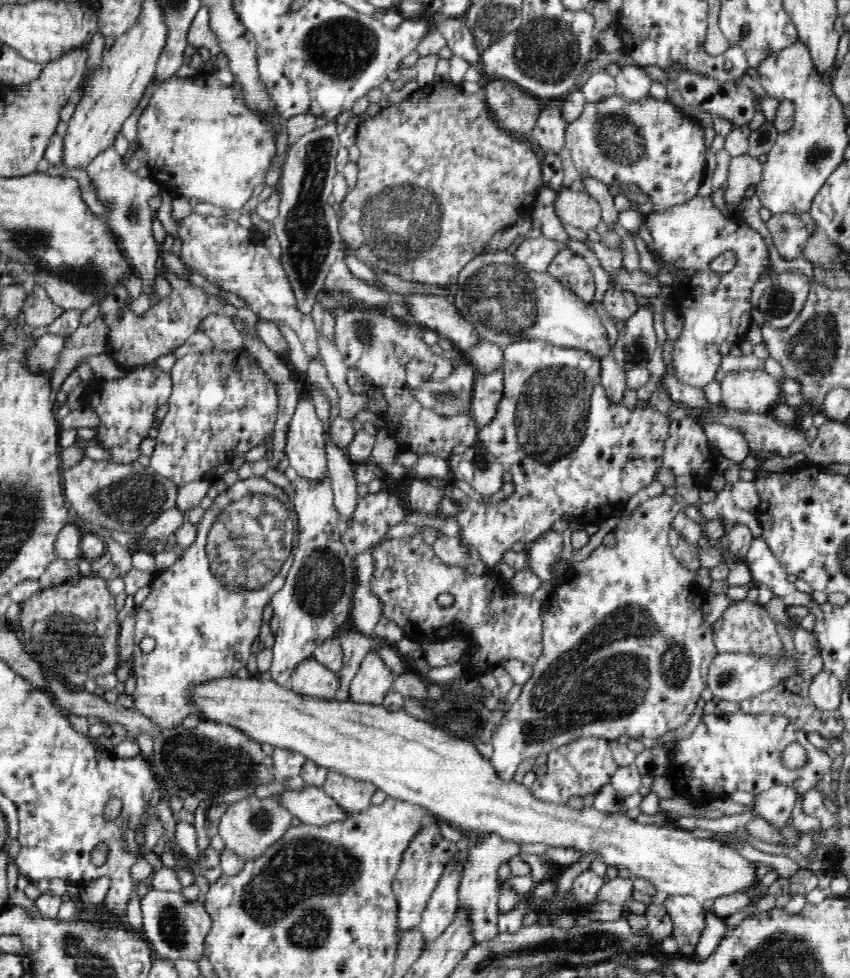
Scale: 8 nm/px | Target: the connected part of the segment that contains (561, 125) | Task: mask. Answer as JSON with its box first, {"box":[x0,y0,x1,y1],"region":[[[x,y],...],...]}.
{"box":[532,101,566,155],"region":[[[547,101],[533,129],[532,142],[545,153],[560,155],[565,146],[566,123],[558,102]]]}

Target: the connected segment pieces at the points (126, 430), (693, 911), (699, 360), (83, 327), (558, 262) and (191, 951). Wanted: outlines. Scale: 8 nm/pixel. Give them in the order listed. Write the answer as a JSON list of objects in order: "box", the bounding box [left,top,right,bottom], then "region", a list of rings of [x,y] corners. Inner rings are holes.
[{"box":[82,364,173,463],"region":[[[155,364],[142,365],[129,370],[125,377],[104,380],[104,385],[92,386],[86,400],[86,390],[82,396],[82,406],[87,405],[99,416],[96,438],[106,448],[116,463],[137,462],[140,456],[140,444],[148,437],[152,428],[154,413],[161,404],[167,404],[173,389],[171,374],[164,372]]]},{"box":[663,895,706,955],"region":[[[664,895],[663,902],[673,922],[673,937],[678,945],[678,955],[690,955],[706,928],[706,909],[701,900],[694,896]]]},{"box":[643,195,772,389],"region":[[[699,195],[683,205],[664,210],[664,214],[648,214],[643,218],[643,225],[650,231],[653,248],[667,265],[697,270],[685,280],[687,289],[676,306],[684,318],[684,326],[671,346],[671,354],[675,377],[687,385],[703,389],[714,380],[722,356],[730,353],[734,344],[744,340],[753,324],[750,319],[752,286],[764,270],[772,268],[766,243],[742,218],[724,217],[710,197]],[[728,250],[736,254],[737,262],[730,272],[717,274],[710,264]]]},{"box":[50,313,108,393],"region":[[[100,313],[90,324],[79,324],[72,333],[72,342],[68,342],[68,350],[64,350],[64,358],[60,358],[60,366],[56,366],[56,374],[51,374],[50,385],[53,393],[60,390],[66,377],[78,367],[79,361],[88,356],[105,353],[107,335],[108,325]]]},{"box":[547,248,595,303],"region":[[[564,248],[552,258],[547,270],[584,302],[592,303],[595,291],[594,274],[582,255]]]},{"box":[140,888,212,962],"region":[[[150,888],[141,898],[140,906],[143,914],[143,933],[151,943],[155,958],[198,962],[204,956],[204,940],[212,926],[212,917],[204,908],[203,902],[189,901],[182,893],[162,892]]]}]

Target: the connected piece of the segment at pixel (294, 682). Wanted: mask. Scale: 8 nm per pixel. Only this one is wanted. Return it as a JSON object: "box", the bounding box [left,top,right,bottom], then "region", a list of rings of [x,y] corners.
{"box":[288,656,339,700],"region":[[[312,656],[296,665],[288,687],[304,697],[335,700],[339,697],[339,673],[328,670]]]}

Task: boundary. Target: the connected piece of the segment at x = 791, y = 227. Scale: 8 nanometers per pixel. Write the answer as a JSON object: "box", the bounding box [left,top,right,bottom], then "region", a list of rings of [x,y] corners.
{"box":[766,215,808,260],"region":[[[772,215],[766,222],[772,240],[784,260],[794,260],[802,256],[807,243],[808,229],[801,217],[796,215]]]}

